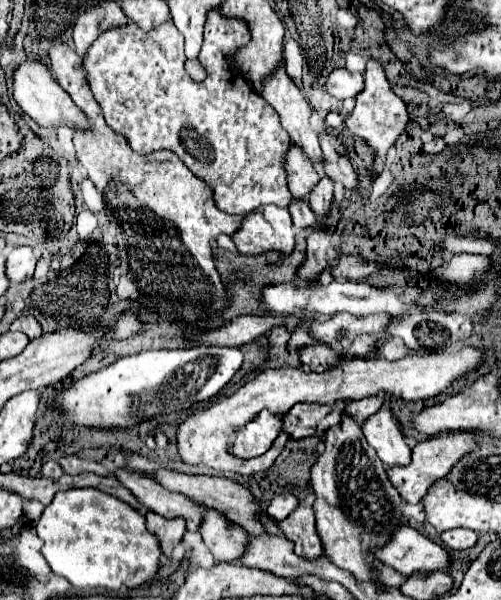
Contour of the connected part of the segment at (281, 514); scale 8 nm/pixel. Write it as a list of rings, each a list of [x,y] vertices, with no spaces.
[[[283,493],[283,495],[277,495],[277,497],[269,503],[267,513],[269,513],[271,517],[275,517],[277,521],[283,521],[283,519],[289,517],[289,513],[291,513],[297,505],[299,505],[299,499],[297,499],[295,495]]]

